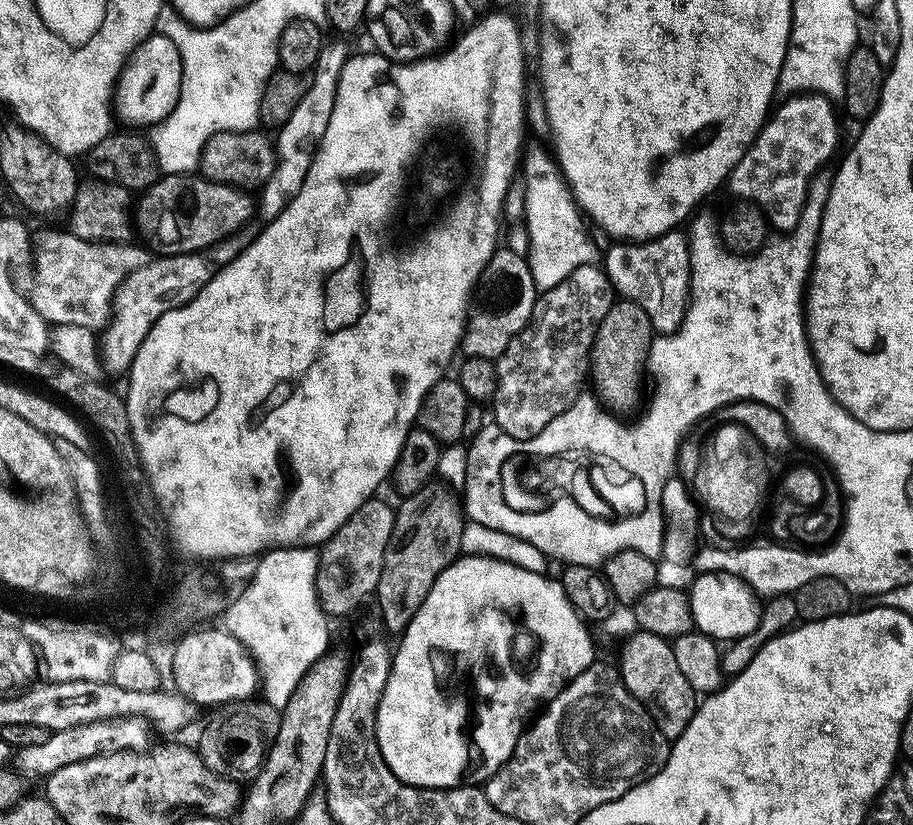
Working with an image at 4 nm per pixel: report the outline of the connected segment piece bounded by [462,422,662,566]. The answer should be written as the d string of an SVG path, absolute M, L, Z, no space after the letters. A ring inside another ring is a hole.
M495 423L488 425L477 434L468 448L468 485L462 492L462 508L467 519L484 528L497 528L508 536L517 536L528 544L533 544L540 552L553 556L556 560L564 560L569 564L603 565L604 561L620 552L637 552L653 558L659 557L662 550L646 550L654 546L620 546L620 528L618 528L618 510L613 510L612 504L608 504L608 512L600 514L598 518L594 512L586 510L586 506L576 508L576 500L572 496L564 496L564 500L556 500L556 474L548 480L548 488L544 494L544 506L532 508L530 512L524 512L524 516L512 512L508 506L504 506L498 490L498 476L504 474L504 462L512 462L510 458L518 458L522 455L523 441L518 438L510 438L500 431Z

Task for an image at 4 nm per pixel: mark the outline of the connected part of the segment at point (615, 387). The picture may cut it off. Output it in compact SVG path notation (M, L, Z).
M620 298L605 307L604 316L595 325L592 337L590 380L591 383L592 380L596 383L595 395L608 412L612 414L632 412L639 406L640 387L644 384L644 370L646 372L646 365L649 363L649 352L652 349L653 339L652 323L646 314L646 310L642 310L642 306L638 306L632 300Z

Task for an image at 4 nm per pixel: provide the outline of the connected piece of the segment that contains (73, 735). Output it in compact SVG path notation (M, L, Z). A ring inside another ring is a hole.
M129 718L121 722L99 720L82 726L74 726L70 730L62 730L49 734L42 746L26 746L15 753L15 771L28 776L41 776L47 778L53 772L62 770L71 764L92 760L96 756L107 756L109 752L131 752L144 750L149 747L149 729L139 721ZM28 775L28 776L27 776Z

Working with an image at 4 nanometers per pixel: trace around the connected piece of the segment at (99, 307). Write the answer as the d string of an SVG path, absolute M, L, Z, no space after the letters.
M70 230L44 232L34 240L36 278L32 282L32 309L49 325L70 324L100 330L110 319L112 298L124 281L124 247L120 242L83 240Z

